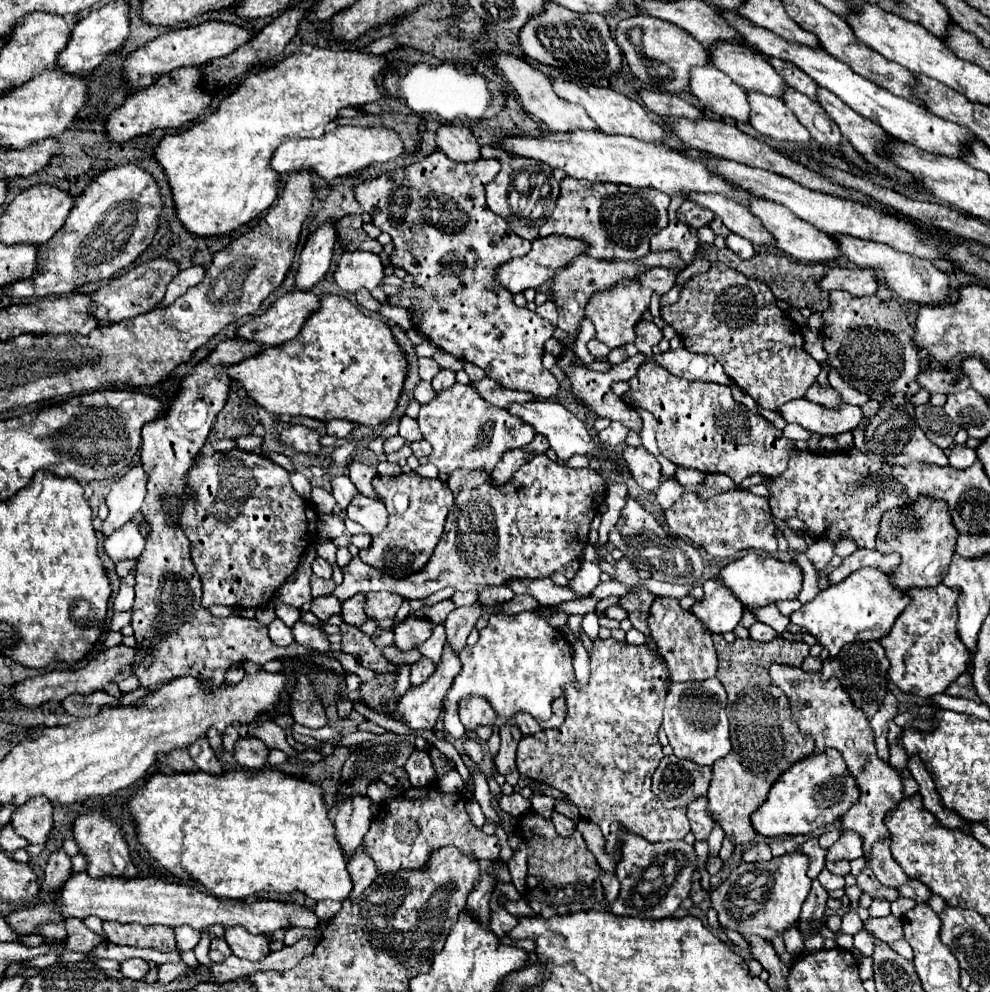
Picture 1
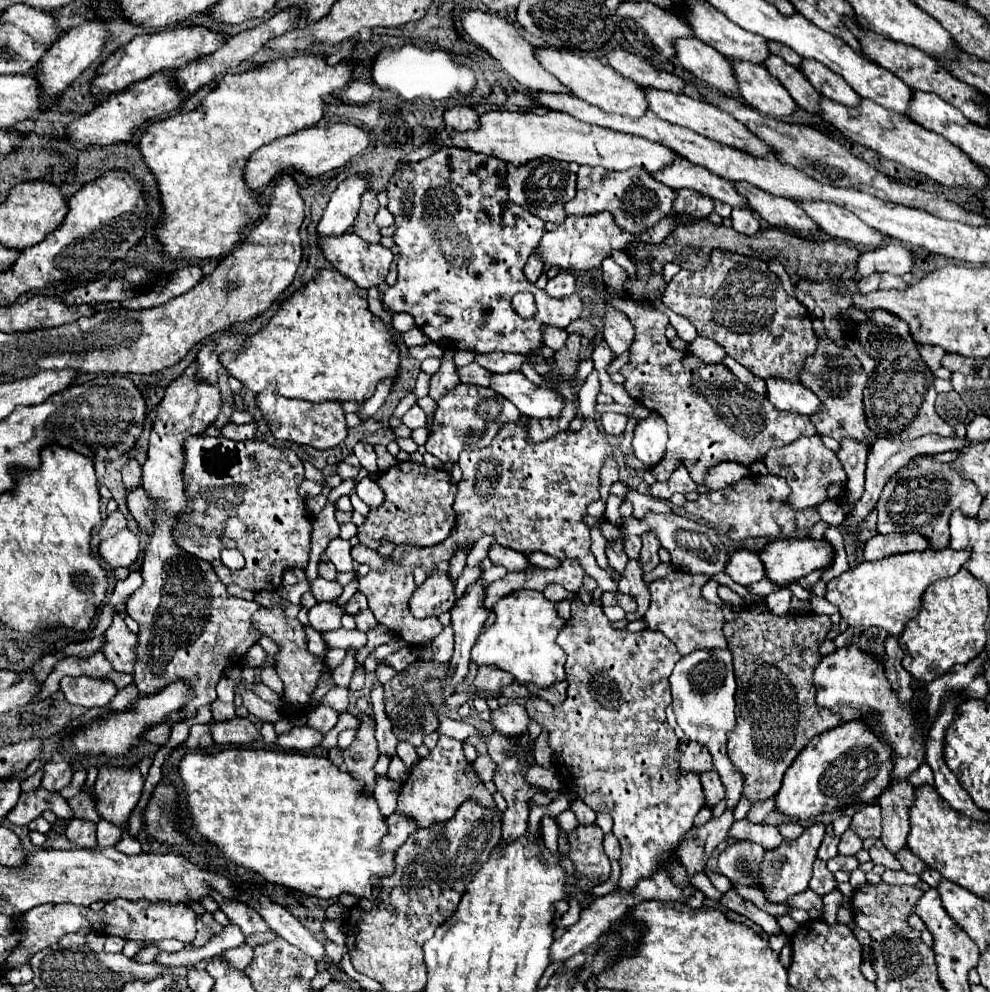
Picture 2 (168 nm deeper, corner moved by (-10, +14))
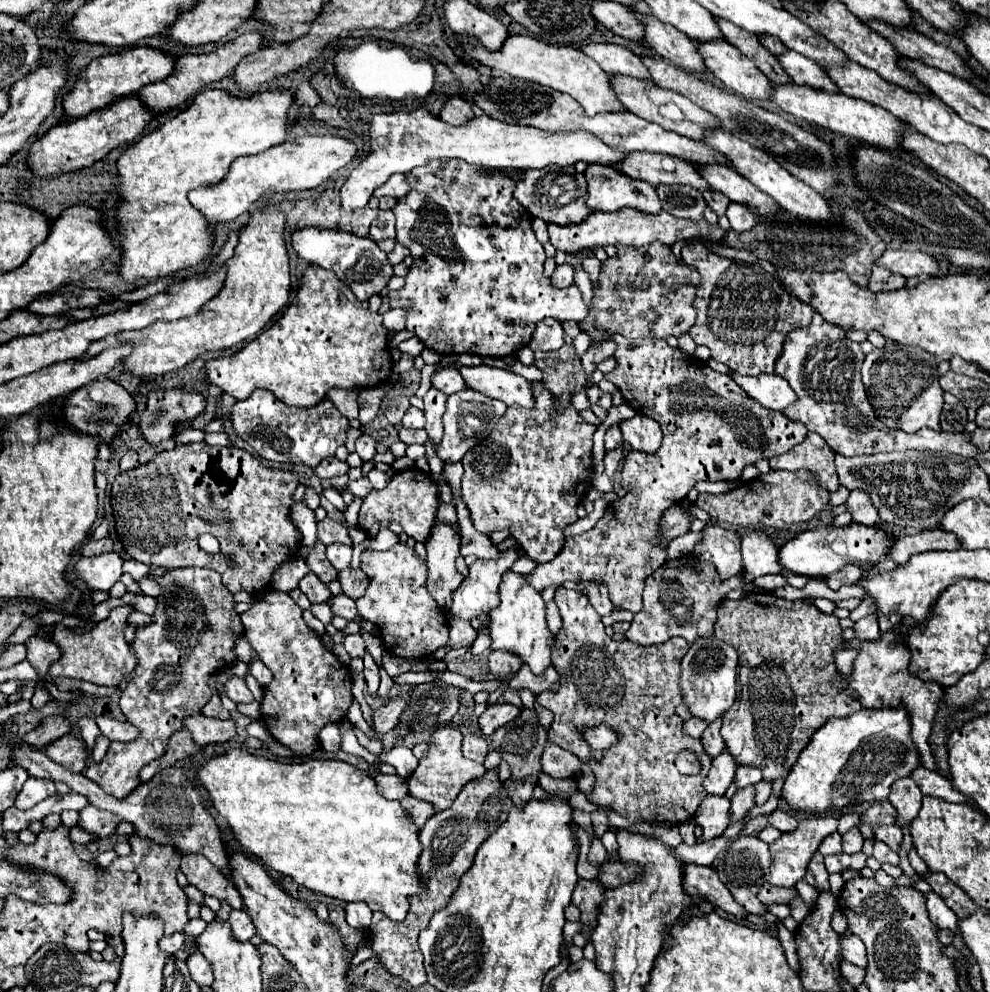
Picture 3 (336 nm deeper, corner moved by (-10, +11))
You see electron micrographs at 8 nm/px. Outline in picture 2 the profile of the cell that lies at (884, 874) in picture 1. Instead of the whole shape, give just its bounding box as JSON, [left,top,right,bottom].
[878,780,914,854]

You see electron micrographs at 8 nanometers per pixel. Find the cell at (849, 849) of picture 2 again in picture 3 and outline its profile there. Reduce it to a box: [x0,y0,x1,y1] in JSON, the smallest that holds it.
[842,827,864,853]

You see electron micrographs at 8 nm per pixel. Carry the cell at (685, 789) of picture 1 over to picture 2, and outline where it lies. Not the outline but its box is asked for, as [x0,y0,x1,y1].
[678,742,712,774]

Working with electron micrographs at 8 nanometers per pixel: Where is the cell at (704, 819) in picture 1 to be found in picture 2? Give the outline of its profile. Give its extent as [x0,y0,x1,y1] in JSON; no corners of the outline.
[700,768,726,808]

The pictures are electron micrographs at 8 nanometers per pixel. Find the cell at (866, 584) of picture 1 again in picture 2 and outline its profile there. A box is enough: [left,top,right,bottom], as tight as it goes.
[824,550,970,634]

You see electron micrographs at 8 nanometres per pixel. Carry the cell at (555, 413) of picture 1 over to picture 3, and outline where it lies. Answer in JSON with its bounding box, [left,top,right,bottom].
[460,365,534,407]

